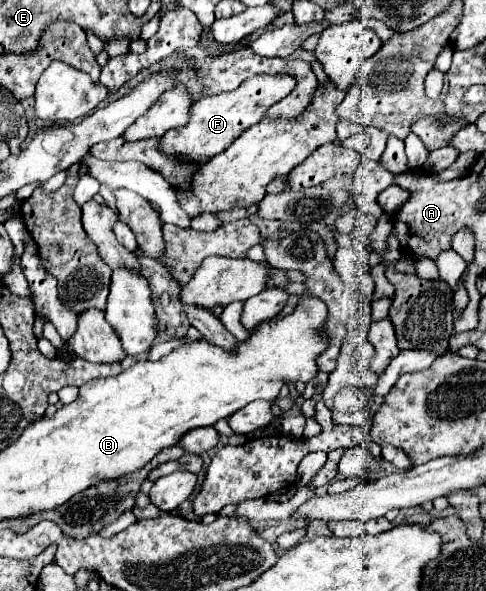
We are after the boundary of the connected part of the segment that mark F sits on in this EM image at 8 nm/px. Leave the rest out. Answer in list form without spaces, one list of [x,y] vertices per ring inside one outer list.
[[[256,75],[246,79],[234,91],[202,97],[200,101],[196,101],[196,105],[190,107],[190,119],[184,127],[164,133],[164,137],[160,139],[160,153],[184,163],[210,161],[214,155],[228,149],[228,145],[232,145],[232,141],[236,141],[248,127],[262,121],[264,113],[276,101],[284,99],[294,89],[294,85],[296,83],[288,75]]]

